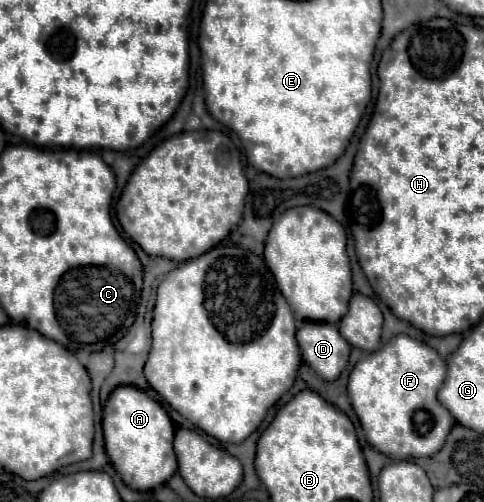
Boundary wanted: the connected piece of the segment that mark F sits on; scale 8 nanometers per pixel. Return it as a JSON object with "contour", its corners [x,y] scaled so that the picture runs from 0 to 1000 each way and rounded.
{"contour":[[[822,665],[806,673],[785,697],[760,705],[752,717],[744,717],[719,753],[719,789],[727,801],[727,813],[752,853],[756,876],[789,904],[831,916],[831,912],[872,912],[872,908],[897,908],[913,888],[917,876],[938,849],[938,833],[930,821],[901,797],[901,781],[909,777],[921,749],[921,721],[905,709],[897,693],[884,685],[847,673],[839,665]]]}

